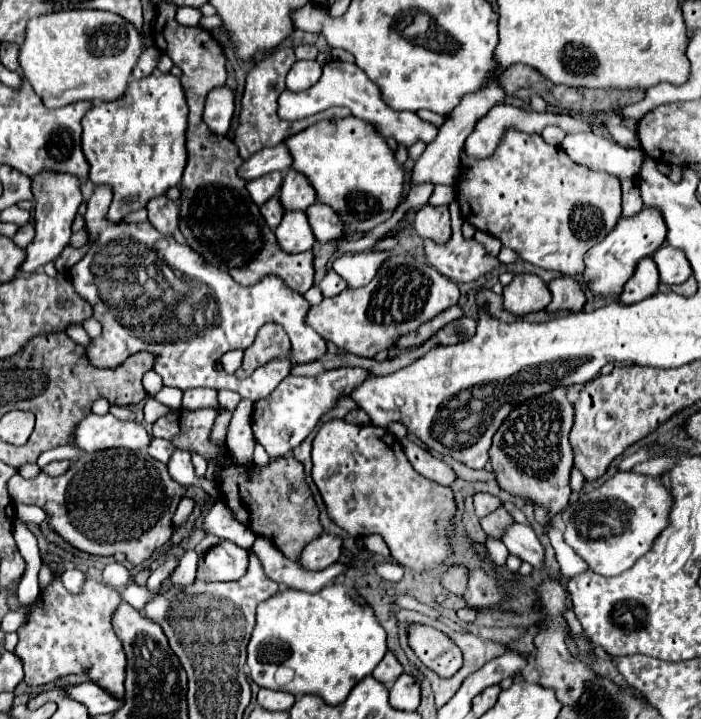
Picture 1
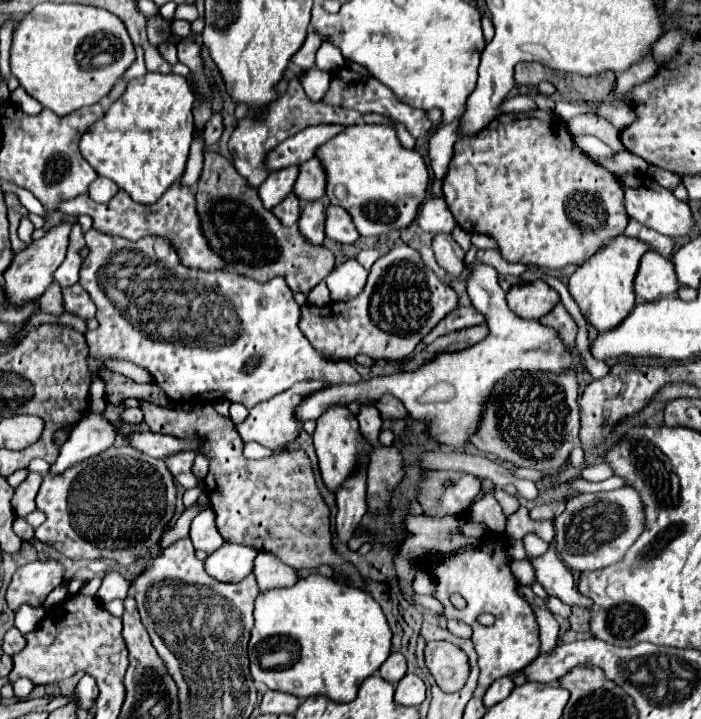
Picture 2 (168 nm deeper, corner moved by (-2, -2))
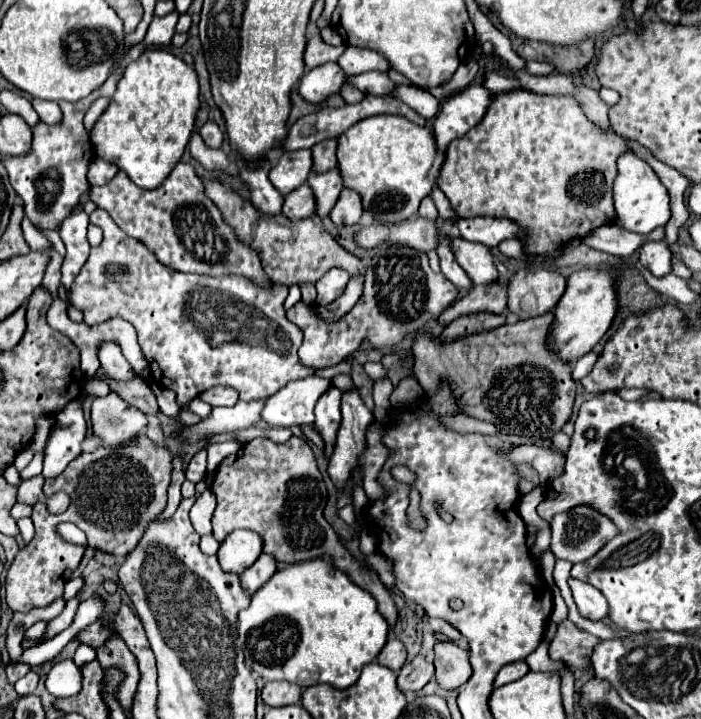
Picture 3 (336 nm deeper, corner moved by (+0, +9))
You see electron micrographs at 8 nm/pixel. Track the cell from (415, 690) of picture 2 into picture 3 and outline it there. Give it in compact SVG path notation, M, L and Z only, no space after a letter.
M418 654L414 660L406 662L398 672L398 686L402 688L402 692L420 692L432 676L434 664L428 662L422 654Z

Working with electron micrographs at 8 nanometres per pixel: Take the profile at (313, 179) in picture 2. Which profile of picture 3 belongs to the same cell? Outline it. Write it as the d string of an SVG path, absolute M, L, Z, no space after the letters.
M338 138L324 140L324 142L320 142L312 148L314 150L314 170L316 172L328 172L338 164L336 148L338 148Z

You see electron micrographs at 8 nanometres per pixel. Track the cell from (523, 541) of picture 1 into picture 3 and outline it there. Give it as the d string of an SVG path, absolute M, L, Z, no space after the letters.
M570 578L570 588L572 588L574 600L578 604L578 610L584 618L590 618L594 622L602 622L604 618L608 618L608 614L610 614L608 602L594 586Z

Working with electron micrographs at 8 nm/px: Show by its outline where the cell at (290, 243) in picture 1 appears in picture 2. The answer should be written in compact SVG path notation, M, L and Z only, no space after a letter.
M322 201L306 203L302 207L298 229L306 241L314 245L322 245L322 239L324 239L324 203Z

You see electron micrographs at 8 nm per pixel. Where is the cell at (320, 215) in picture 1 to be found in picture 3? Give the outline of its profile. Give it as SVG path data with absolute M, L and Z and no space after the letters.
M344 188L336 206L330 212L330 218L338 228L354 226L354 224L358 224L362 212L364 212L362 210L362 198L358 196L358 192L354 192L350 188Z

